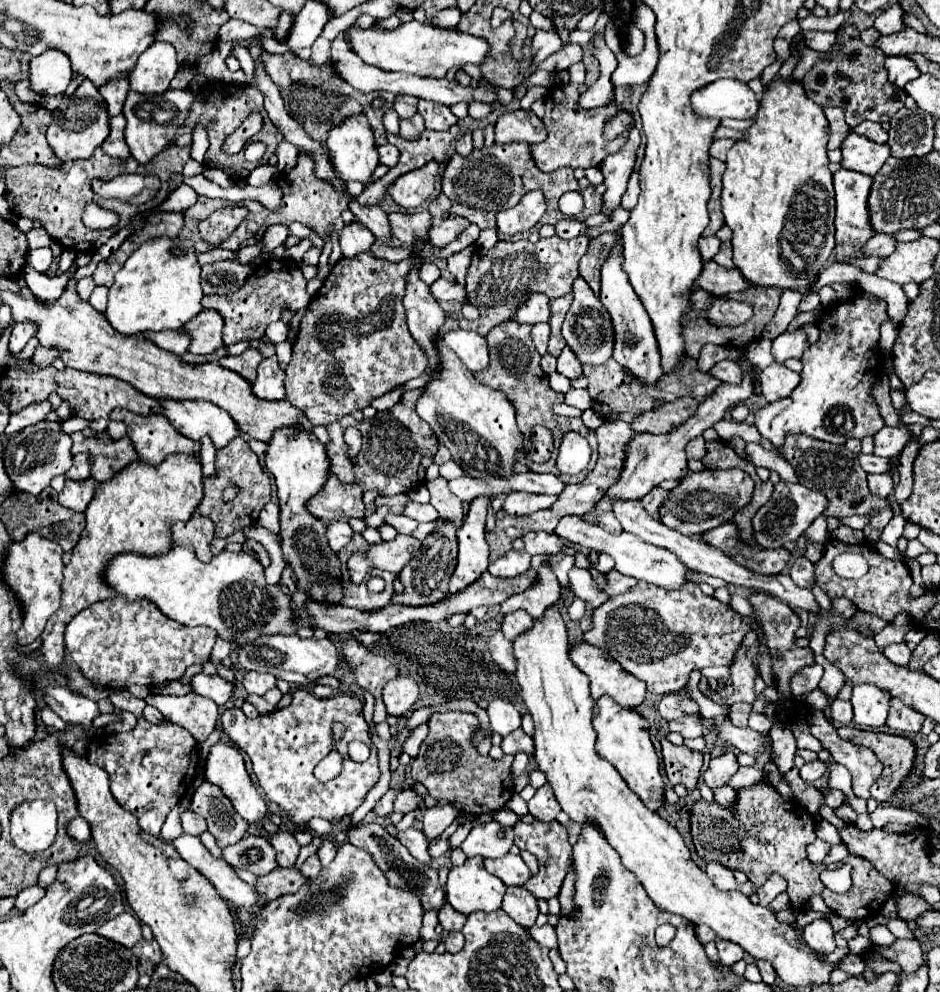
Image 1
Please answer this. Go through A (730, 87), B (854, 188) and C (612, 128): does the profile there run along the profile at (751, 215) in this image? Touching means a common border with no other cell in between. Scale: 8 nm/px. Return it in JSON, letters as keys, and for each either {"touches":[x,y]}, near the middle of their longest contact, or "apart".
{"A":{"touches":[757,110]},"B":{"touches":[835,212]},"C":"apart"}

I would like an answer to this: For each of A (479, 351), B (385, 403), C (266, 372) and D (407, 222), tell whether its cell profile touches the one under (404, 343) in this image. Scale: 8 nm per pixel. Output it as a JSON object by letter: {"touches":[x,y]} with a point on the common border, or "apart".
{"A":"apart","B":{"touches":[384,393]},"C":{"touches":[284,385]},"D":{"touches":[386,261]}}

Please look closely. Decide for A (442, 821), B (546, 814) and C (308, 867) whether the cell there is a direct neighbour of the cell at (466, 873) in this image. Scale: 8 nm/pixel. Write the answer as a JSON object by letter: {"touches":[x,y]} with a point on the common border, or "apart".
{"A":"apart","B":"apart","C":"apart"}

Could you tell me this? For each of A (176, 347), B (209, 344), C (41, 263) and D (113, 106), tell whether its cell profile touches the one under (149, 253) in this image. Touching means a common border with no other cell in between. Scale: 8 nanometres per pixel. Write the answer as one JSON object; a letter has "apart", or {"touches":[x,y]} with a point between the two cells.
{"A":{"touches":[162,330]},"B":{"touches":[190,319]},"C":"apart","D":"apart"}

